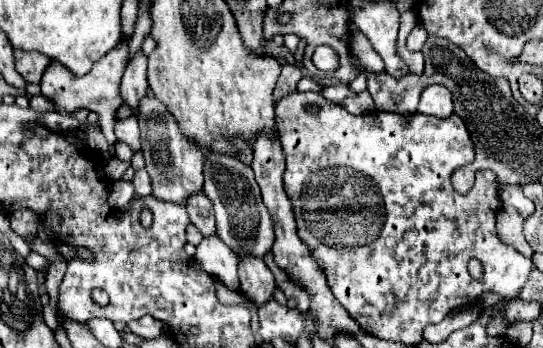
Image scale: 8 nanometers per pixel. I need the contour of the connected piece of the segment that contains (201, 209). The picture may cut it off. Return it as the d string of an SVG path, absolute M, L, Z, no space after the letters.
M204 192L200 194L192 194L186 202L186 212L190 216L190 222L202 232L202 236L210 236L214 234L214 208L212 202L204 196Z

